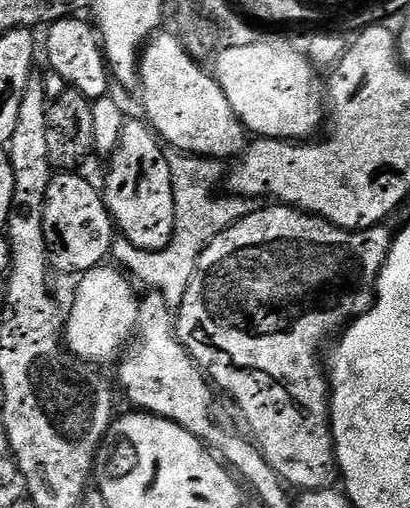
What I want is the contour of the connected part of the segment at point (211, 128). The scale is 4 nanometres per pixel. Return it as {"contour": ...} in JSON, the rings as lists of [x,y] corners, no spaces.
{"contour":[[[154,34],[139,56],[139,92],[149,127],[156,132],[162,144],[170,143],[173,146],[170,148],[177,153],[222,161],[240,156],[247,146],[247,132],[241,118],[231,109],[231,101],[227,101],[216,78],[208,70],[201,71],[202,66],[188,55],[176,34],[161,34]]]}

